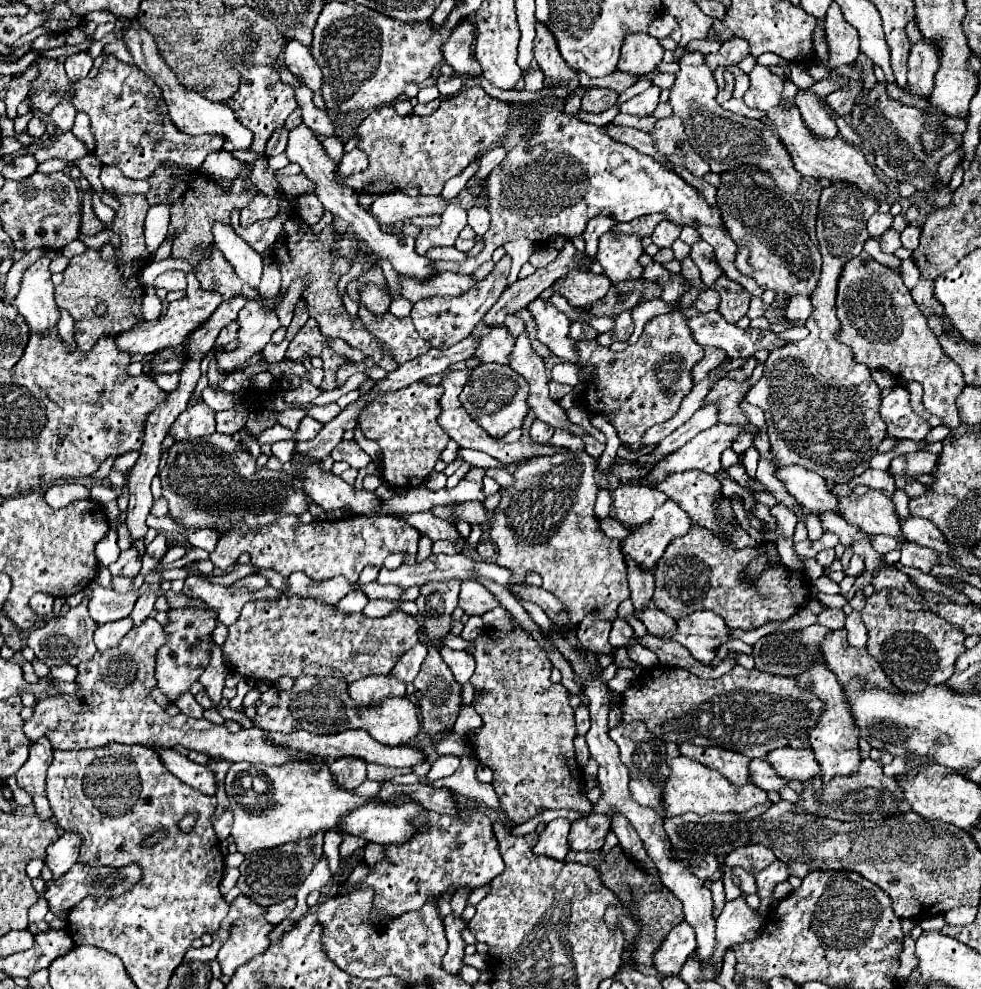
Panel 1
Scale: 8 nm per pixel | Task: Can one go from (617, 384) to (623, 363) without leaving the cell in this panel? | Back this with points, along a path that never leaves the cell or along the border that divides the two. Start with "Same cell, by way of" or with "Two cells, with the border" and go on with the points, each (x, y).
Same cell, by way of (614, 373)

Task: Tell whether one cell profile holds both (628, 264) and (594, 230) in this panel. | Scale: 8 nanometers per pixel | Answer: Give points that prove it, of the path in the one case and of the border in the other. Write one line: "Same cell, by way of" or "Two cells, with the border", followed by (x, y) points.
Two cells, with the border (596, 260), (600, 237), (604, 233), (606, 233), (606, 231), (612, 230)

